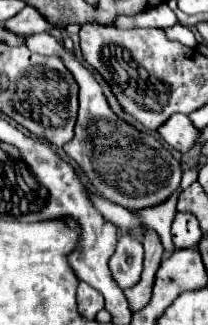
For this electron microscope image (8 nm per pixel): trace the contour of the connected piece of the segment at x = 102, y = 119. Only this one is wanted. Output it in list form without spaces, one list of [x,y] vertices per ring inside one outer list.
[[[51,34],[27,36],[25,44],[29,50],[37,54],[43,54],[43,56],[53,54],[53,56],[65,58],[65,66],[73,72],[81,88],[75,136],[63,146],[63,150],[83,168],[93,188],[103,198],[131,210],[155,206],[155,204],[161,204],[165,198],[169,198],[181,182],[181,168],[179,168],[179,160],[165,148],[163,140],[153,134],[143,134],[127,126],[125,122],[121,122],[109,108],[95,76],[81,62],[71,58],[67,50]]]

